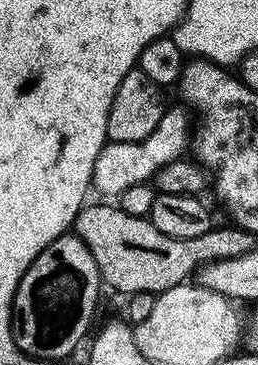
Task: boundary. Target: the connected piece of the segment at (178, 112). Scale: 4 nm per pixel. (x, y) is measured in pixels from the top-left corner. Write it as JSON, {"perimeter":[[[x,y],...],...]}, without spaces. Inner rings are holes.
{"perimeter":[[[168,107],[164,111],[160,123],[157,124],[157,128],[144,141],[108,141],[98,154],[94,164],[91,177],[92,187],[107,196],[117,198],[123,194],[126,188],[150,181],[161,167],[180,159],[186,153],[191,139],[191,120],[188,111],[184,107],[181,108]]]}

